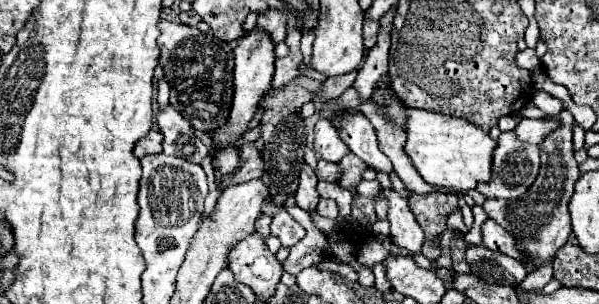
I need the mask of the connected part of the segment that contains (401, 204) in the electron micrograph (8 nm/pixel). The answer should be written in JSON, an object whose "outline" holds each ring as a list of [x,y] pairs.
{"outline":[[[381,190],[379,196],[385,196],[389,200],[389,222],[391,222],[391,236],[393,244],[407,248],[411,254],[419,254],[425,242],[425,234],[421,226],[415,222],[413,212],[409,210],[409,204],[405,198],[401,198],[397,192]]]}

